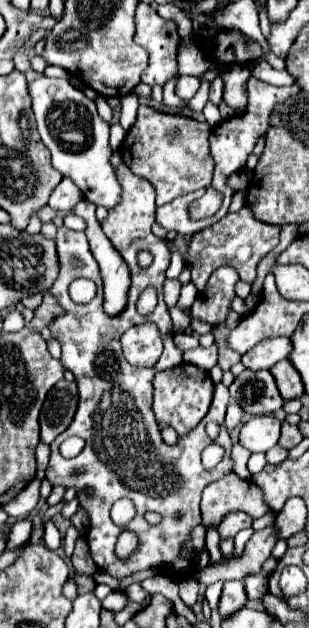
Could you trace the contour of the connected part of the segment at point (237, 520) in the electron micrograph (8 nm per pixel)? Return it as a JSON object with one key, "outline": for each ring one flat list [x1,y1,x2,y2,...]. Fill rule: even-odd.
{"outline":[[233,511,233,513,227,513,223,517,223,521,219,523,217,531,221,535,221,539,227,539,227,537,235,537,241,529,245,527,251,527,253,519,247,515,247,513,239,513,239,511]]}

